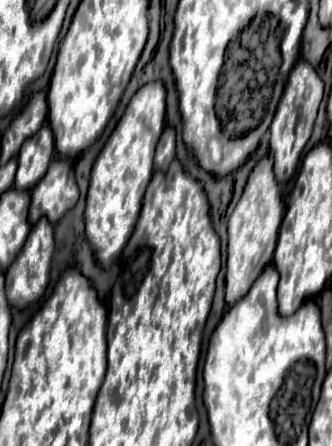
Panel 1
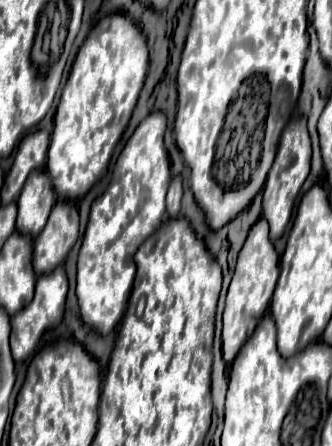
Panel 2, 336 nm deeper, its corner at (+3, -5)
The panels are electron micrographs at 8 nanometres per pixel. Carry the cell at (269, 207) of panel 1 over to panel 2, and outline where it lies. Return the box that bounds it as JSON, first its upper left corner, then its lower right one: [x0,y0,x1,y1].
[222,218,280,364]

